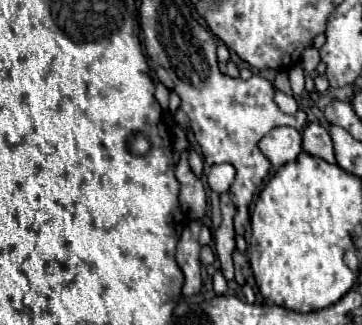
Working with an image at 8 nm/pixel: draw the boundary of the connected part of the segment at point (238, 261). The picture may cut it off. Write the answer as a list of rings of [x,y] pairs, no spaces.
[[[235,249],[235,253],[233,253],[233,259],[235,259],[235,281],[239,283],[239,285],[243,285],[245,283],[245,279],[247,279],[247,275],[249,275],[249,261],[247,257],[241,253],[241,251],[237,251]]]

